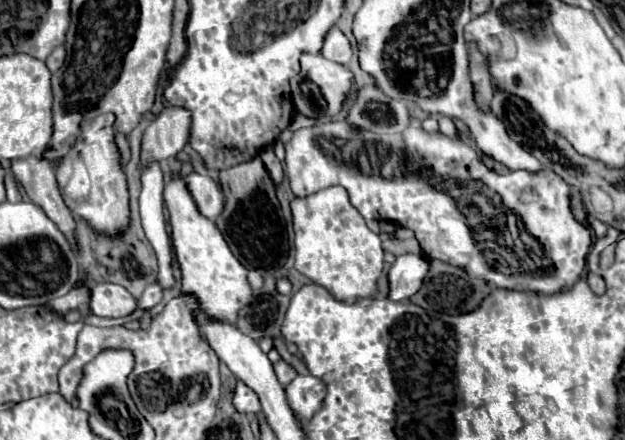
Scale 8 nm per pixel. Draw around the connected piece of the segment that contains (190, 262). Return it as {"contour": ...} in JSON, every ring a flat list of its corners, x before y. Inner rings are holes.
{"contour":[[183,177,171,179,165,185,165,205,171,213,169,223,173,229,173,233,171,233,173,251,175,251,175,257,179,261,181,275,183,275,181,291,195,293,199,297,201,307,209,315,215,315,215,319,235,323,237,311,243,305,247,305,251,299,251,287,247,283,247,269,231,253,217,223,199,213,197,203,195,203,193,195,189,193]]}

